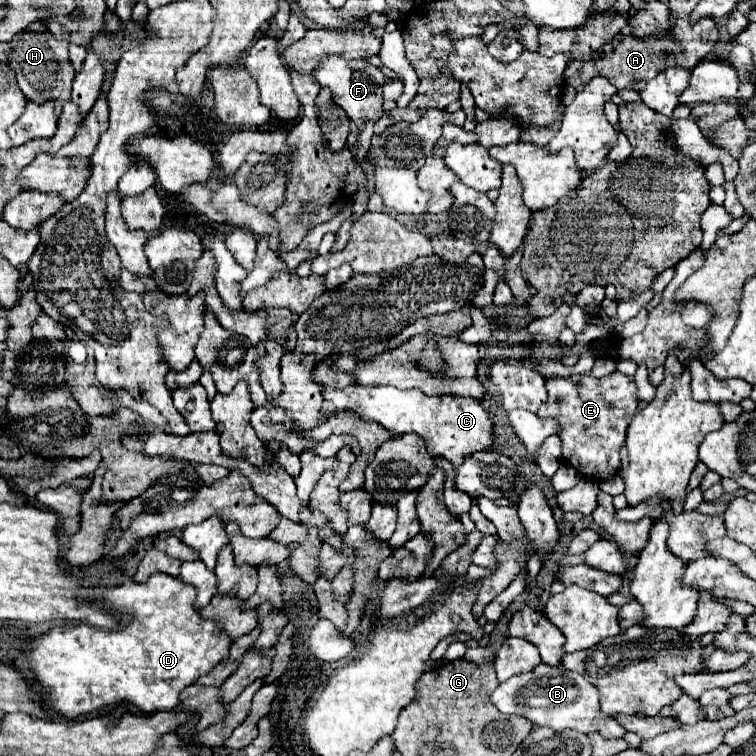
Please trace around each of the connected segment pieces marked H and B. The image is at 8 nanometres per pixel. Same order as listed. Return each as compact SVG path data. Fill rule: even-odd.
M31 26L31 32L21 32L17 34L15 42L11 42L13 48L9 50L9 66L13 68L13 72L17 74L17 82L19 88L23 90L23 94L27 96L27 100L33 102L45 102L45 100L53 100L55 102L55 114L61 114L63 104L69 100L71 96L71 84L73 84L73 64L67 60L67 48L69 42L67 40L57 40L51 32L47 32L45 26L35 28Z
M539 664L535 672L513 676L507 682L501 682L491 694L491 702L503 714L517 714L533 724L549 726L557 732L565 728L573 728L583 734L601 734L605 738L623 738L627 732L613 716L607 716L599 708L599 690L585 680L579 672L569 672L565 668L551 668L547 664Z

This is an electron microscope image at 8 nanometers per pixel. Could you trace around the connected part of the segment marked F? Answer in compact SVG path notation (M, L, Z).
M327 56L313 76L321 86L329 86L333 90L333 100L347 112L359 130L365 122L375 122L383 116L383 84L389 82L389 78L373 64L365 60L345 60L343 56Z

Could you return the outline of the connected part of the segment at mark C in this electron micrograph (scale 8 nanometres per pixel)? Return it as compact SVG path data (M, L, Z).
M353 384L343 390L325 388L325 400L333 402L337 410L353 410L359 412L363 420L373 420L387 428L393 436L401 436L407 432L415 432L427 440L429 452L435 456L443 456L453 466L463 464L467 456L473 456L479 450L491 450L493 444L493 420L487 410L475 398L461 396L425 396L417 388L399 390L393 386L359 386Z

